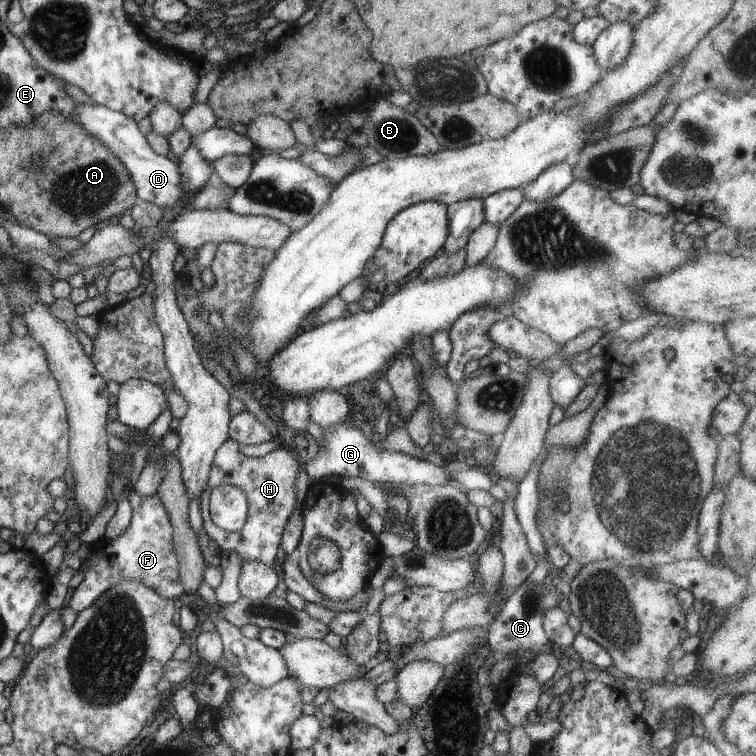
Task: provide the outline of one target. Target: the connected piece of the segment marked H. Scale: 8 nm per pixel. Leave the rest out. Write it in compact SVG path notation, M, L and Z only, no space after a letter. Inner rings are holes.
M227 439L216 451L211 463L208 479L203 487L202 493L200 494L197 502L199 512L202 518L202 528L206 532L207 536L216 542L216 546L220 550L235 550L242 561L259 561L265 563L267 566L272 566L273 559L275 558L275 551L277 546L280 544L280 538L282 535L283 527L291 514L291 511L297 506L295 504L295 479L299 470L297 461L293 458L293 453L289 448L282 444L278 444L277 448L268 452L262 457L249 457L239 454L237 450L237 443L234 440ZM217 485L231 485L240 488L245 493L247 501L247 512L246 519L244 520L243 526L238 531L227 532L222 528L217 528L210 519L208 511L208 500L210 499L210 492L212 488Z

